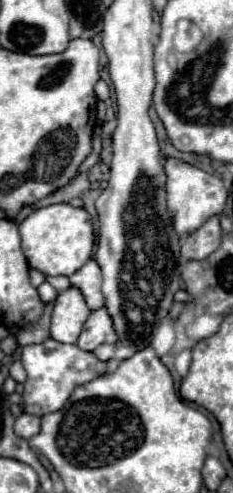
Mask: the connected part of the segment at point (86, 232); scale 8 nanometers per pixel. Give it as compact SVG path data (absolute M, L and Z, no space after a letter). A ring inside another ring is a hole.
M70 203L48 205L32 211L22 223L18 223L22 235L22 251L32 269L44 275L66 275L76 273L90 257L94 249L94 227L84 207L72 207Z

